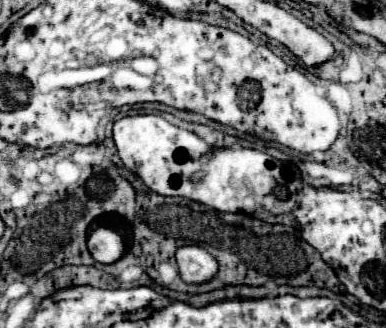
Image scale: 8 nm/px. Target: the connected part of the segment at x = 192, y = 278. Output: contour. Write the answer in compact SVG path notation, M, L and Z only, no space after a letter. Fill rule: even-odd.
M184 246L176 252L180 276L188 284L202 284L216 276L218 262L200 246Z

